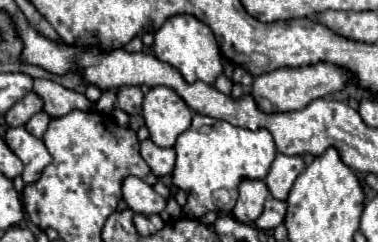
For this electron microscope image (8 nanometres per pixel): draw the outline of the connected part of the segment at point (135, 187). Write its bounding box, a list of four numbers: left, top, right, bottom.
[122,175,166,215]

